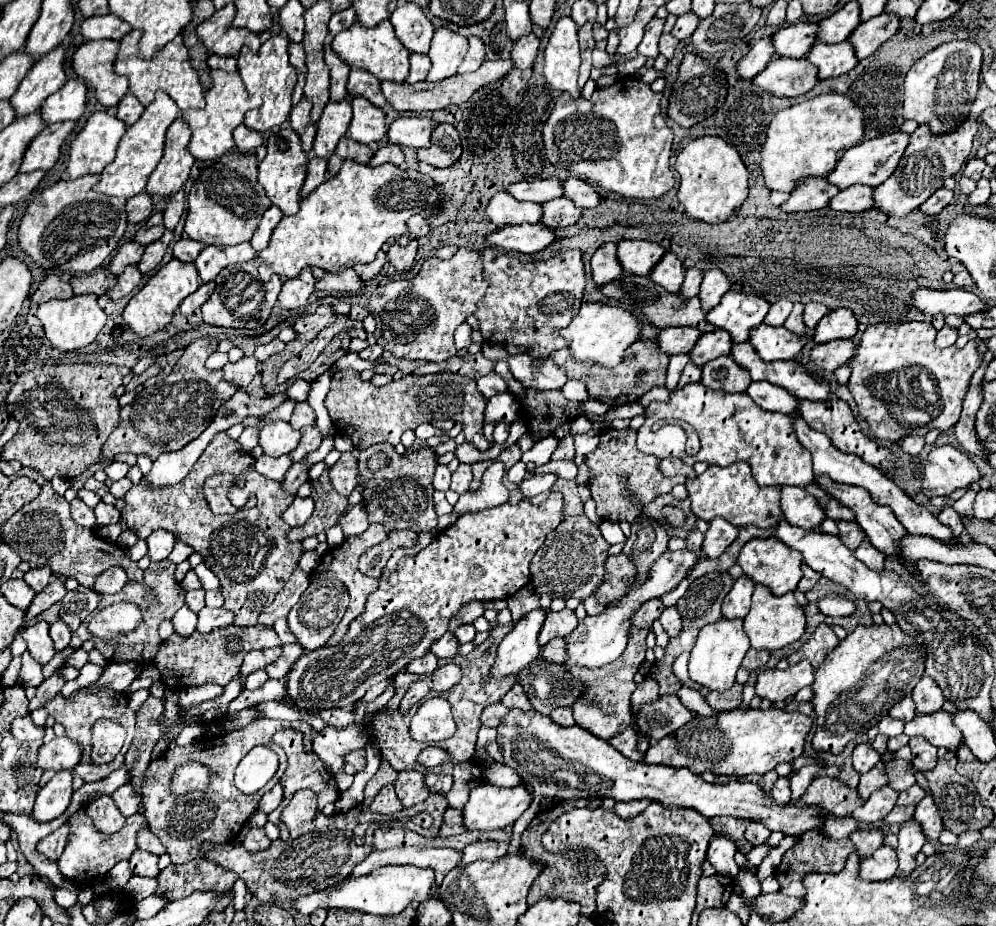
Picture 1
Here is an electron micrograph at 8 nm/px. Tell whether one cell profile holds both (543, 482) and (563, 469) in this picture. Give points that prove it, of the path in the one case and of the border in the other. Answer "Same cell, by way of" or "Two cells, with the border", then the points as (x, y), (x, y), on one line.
Two cells, with the border (535, 473), (552, 472), (557, 474), (558, 478)

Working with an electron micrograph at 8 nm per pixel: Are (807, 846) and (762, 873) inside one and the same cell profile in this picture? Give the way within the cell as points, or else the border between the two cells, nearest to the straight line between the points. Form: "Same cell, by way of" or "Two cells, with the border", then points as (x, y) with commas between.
Two cells, with the border (774, 875), (783, 860), (783, 854), (793, 848), (800, 837)

